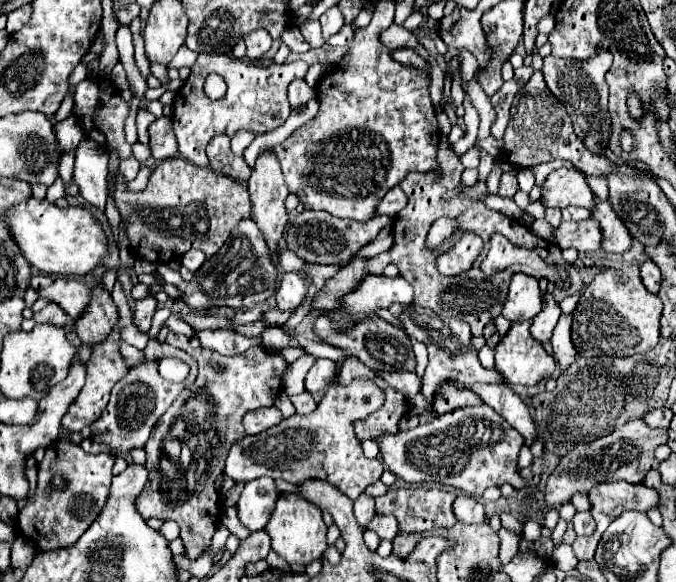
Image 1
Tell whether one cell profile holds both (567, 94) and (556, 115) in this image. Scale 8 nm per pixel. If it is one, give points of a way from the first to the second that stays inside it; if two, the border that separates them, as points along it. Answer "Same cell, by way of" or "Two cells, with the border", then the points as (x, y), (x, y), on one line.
Two cells, with the border (541, 70), (547, 87), (563, 103), (567, 113), (570, 115), (575, 133), (583, 140), (587, 149), (598, 154), (603, 153)

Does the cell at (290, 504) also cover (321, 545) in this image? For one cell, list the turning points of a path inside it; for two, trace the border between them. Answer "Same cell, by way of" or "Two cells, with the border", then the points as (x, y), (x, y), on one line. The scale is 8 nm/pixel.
Same cell, by way of (299, 510), (308, 543)

